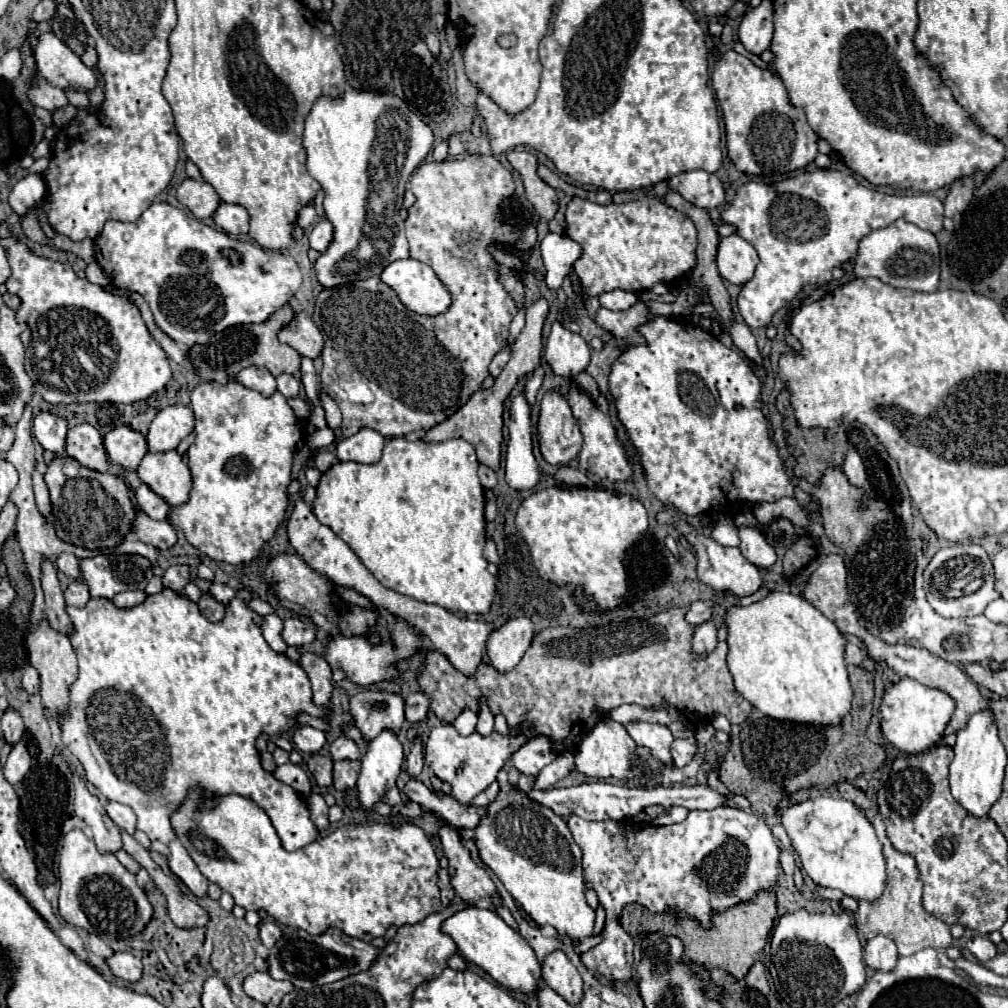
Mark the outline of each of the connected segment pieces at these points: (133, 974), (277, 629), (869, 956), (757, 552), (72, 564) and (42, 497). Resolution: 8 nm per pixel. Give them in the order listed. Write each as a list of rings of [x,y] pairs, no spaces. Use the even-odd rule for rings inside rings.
[[[116,952],[106,962],[108,962],[108,966],[116,978],[122,978],[130,984],[134,984],[142,978],[142,962],[128,952]]]
[[[266,616],[262,620],[262,632],[264,632],[264,638],[266,642],[272,646],[272,648],[288,648],[288,644],[282,640],[282,628],[284,628],[284,620],[278,618],[278,616]]]
[[[874,936],[864,946],[864,960],[872,970],[892,970],[898,960],[896,944],[886,936]]]
[[[740,526],[738,534],[740,534],[740,540],[742,540],[740,552],[756,568],[760,568],[760,570],[770,568],[776,562],[776,550],[762,538],[760,532],[756,532],[748,526]]]
[[[62,554],[58,558],[58,570],[64,572],[68,578],[74,578],[74,580],[82,580],[82,572],[80,572],[80,562],[76,556],[72,554]]]
[[[34,468],[34,474],[32,474],[32,484],[34,484],[34,494],[36,494],[36,504],[40,508],[40,512],[44,516],[50,518],[52,514],[52,508],[50,508],[50,498],[48,498],[48,488],[44,484],[44,478],[42,478],[42,472],[38,468]]]

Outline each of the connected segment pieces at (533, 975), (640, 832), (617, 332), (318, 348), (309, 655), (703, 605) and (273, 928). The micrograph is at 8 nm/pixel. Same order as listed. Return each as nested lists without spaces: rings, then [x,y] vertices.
[[[468,908],[462,912],[456,912],[444,922],[444,932],[452,936],[456,942],[460,954],[468,960],[478,964],[482,970],[486,970],[502,988],[536,996],[538,988],[542,986],[542,966],[530,948],[530,944],[522,938],[522,934],[514,928],[510,928],[502,918],[498,918],[492,910],[482,908]]]
[[[740,808],[692,810],[688,818],[672,826],[618,826],[614,820],[588,822],[578,816],[568,818],[568,828],[582,848],[582,868],[586,886],[592,886],[606,910],[604,940],[582,954],[588,970],[608,980],[626,982],[632,976],[632,938],[614,916],[630,902],[638,902],[652,912],[676,908],[682,916],[692,916],[710,928],[712,910],[726,910],[738,902],[748,902],[758,890],[770,890],[778,878],[780,848],[762,816]]]
[[[636,302],[634,306],[630,306],[628,310],[622,310],[622,312],[612,312],[612,310],[600,308],[596,312],[594,322],[600,328],[612,332],[618,342],[638,344],[638,342],[644,342],[644,338],[638,334],[638,326],[648,322],[648,308],[642,302]]]
[[[298,312],[296,320],[286,328],[282,328],[282,332],[278,334],[278,340],[292,346],[300,356],[306,356],[310,360],[320,358],[324,348],[322,332],[316,328],[312,318],[304,312]]]
[[[306,652],[300,658],[302,668],[306,670],[310,682],[312,682],[312,692],[314,692],[314,704],[318,706],[328,706],[332,698],[332,668],[324,660],[324,656],[318,656],[314,652]]]
[[[702,600],[702,602],[698,602],[694,608],[688,608],[688,614],[686,614],[686,620],[690,622],[690,624],[702,624],[702,622],[706,622],[710,616],[712,616],[712,608],[714,608],[714,604],[712,602],[708,602],[708,600]]]
[[[264,922],[264,924],[260,926],[260,938],[262,938],[262,944],[264,944],[266,948],[270,948],[270,946],[274,946],[274,942],[276,942],[278,938],[282,938],[282,930],[280,930],[274,922]]]

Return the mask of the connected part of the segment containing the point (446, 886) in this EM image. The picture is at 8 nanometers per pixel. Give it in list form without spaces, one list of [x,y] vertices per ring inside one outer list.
[[[440,870],[438,872],[438,876],[440,876],[440,882],[438,882],[438,887],[440,889],[440,899],[442,904],[445,907],[448,907],[454,898],[455,892],[452,886],[450,885],[450,876],[448,870]]]

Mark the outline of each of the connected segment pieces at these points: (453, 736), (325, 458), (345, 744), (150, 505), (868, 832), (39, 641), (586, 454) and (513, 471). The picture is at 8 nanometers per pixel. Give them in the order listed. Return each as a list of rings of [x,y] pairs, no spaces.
[[[442,724],[430,732],[430,738],[424,748],[424,760],[440,780],[452,784],[452,796],[458,798],[458,802],[470,804],[476,794],[480,794],[486,786],[490,786],[496,780],[498,770],[512,756],[512,752],[528,740],[524,736],[524,730],[528,728],[530,726],[524,724],[518,736],[500,736],[496,732],[490,736],[480,736],[478,732],[470,736],[460,736],[452,724]]]
[[[320,452],[318,456],[316,456],[316,468],[320,470],[320,472],[326,472],[330,466],[334,466],[338,462],[338,458],[332,454],[332,452]]]
[[[340,736],[340,738],[336,738],[332,742],[330,754],[332,754],[332,760],[344,760],[344,758],[348,758],[348,760],[360,760],[362,758],[362,752],[356,746],[356,742],[352,742],[346,736]]]
[[[142,484],[138,490],[136,490],[136,506],[146,512],[152,520],[166,520],[168,512],[170,512],[170,506],[166,504],[166,500],[158,494],[154,494],[146,484]]]
[[[812,796],[782,812],[786,828],[802,868],[818,886],[838,888],[856,900],[876,900],[886,886],[886,862],[882,844],[864,812],[852,802],[834,796]]]
[[[42,622],[38,628],[32,628],[28,634],[28,652],[30,652],[30,664],[38,670],[40,680],[42,680],[42,706],[48,716],[60,718],[66,714],[68,704],[70,704],[70,686],[78,678],[78,664],[76,664],[76,654],[70,646],[70,640],[56,630],[50,628],[48,622]]]
[[[572,386],[570,388],[568,402],[570,402],[570,408],[574,412],[574,418],[578,420],[578,426],[582,430],[582,434],[584,434],[584,446],[580,450],[580,456],[578,456],[580,466],[586,468],[592,474],[604,478],[604,480],[612,480],[612,482],[628,480],[630,474],[632,474],[632,468],[628,464],[628,456],[626,456],[624,446],[616,438],[616,432],[614,432],[614,426],[610,422],[610,416],[608,414],[602,414],[596,408],[596,404],[590,400],[590,396],[584,390],[580,390],[578,386]]]
[[[524,392],[512,398],[510,406],[510,440],[506,452],[506,482],[514,490],[530,490],[540,480],[540,468],[532,454],[532,420],[530,402]]]

